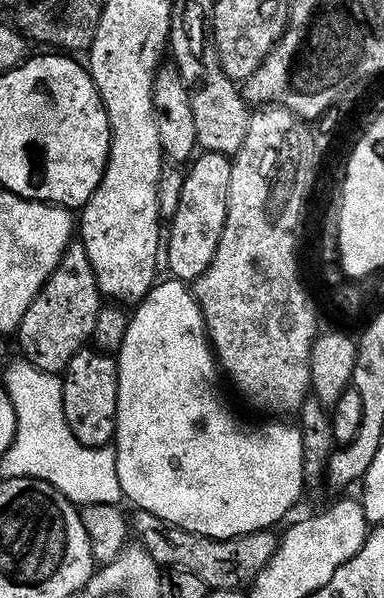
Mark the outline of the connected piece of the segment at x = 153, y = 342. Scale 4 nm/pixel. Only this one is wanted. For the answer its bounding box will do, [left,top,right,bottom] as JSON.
[115,278,305,540]

